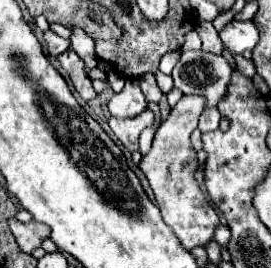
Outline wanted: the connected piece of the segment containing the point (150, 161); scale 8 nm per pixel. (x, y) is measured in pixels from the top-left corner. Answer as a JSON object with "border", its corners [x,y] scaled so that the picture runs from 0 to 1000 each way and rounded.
{"border":[[[679,354],[627,414],[613,451],[598,451],[598,466],[583,474],[561,556],[517,593],[517,631],[554,675],[605,832],[642,862],[642,877],[694,937],[708,937],[716,922],[760,922],[790,892],[790,862],[812,840],[804,795],[790,787],[782,765],[768,765],[716,660],[731,631],[731,593],[723,563],[708,556],[701,504],[731,474],[731,437],[745,407],[753,407],[753,362]]]}

